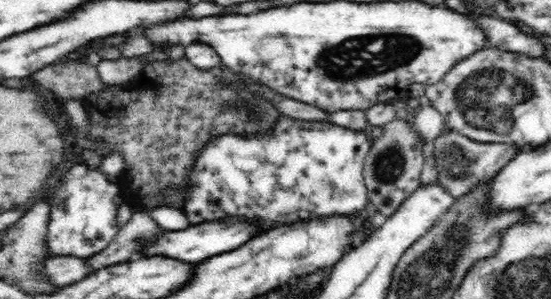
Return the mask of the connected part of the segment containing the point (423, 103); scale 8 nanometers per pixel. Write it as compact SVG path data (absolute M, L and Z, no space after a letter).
M420 96L418 112L414 115L415 128L425 137L423 156L433 155L433 141L445 129L445 117L435 109L427 96Z

